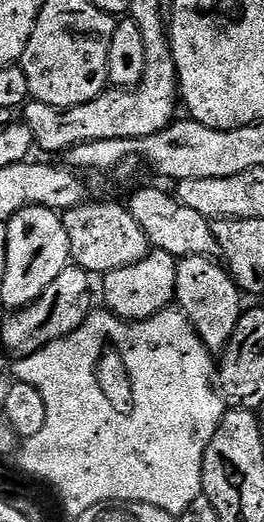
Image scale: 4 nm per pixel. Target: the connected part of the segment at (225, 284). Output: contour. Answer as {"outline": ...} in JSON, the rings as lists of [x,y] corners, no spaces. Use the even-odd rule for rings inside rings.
{"outline":[[[194,255],[178,260],[175,303],[191,322],[208,351],[222,353],[229,345],[230,337],[245,310],[243,302],[244,296],[222,262],[210,255]]]}

